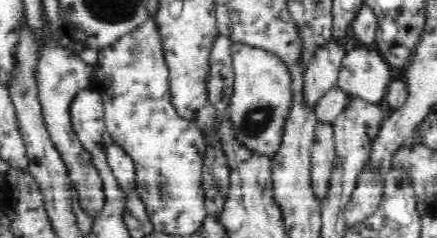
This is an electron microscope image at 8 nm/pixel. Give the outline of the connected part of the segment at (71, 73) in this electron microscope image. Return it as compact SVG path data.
M41 48L39 65L39 86L42 111L44 111L44 122L54 141L70 177L76 181L76 187L80 191L80 202L86 207L91 216L98 216L102 212L103 192L101 189L101 178L95 167L90 163L91 156L83 149L81 141L75 133L71 110L72 102L82 90L89 90L93 80L93 66L87 65L82 59L76 56L69 56L63 50L47 50Z

